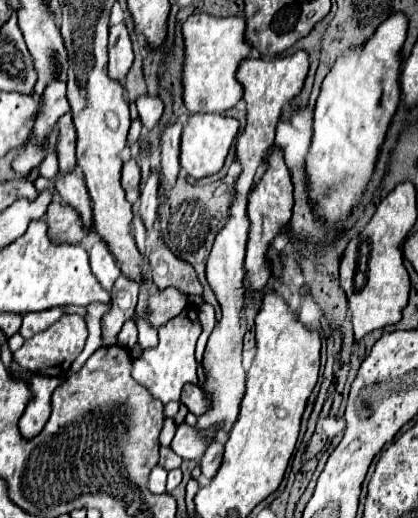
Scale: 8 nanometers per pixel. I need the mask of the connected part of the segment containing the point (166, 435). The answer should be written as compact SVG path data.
M167 418L165 420L165 424L163 424L163 430L161 430L161 446L169 446L171 444L171 440L173 440L173 436L175 436L175 430L177 430L177 424L175 424L175 420L173 418Z

